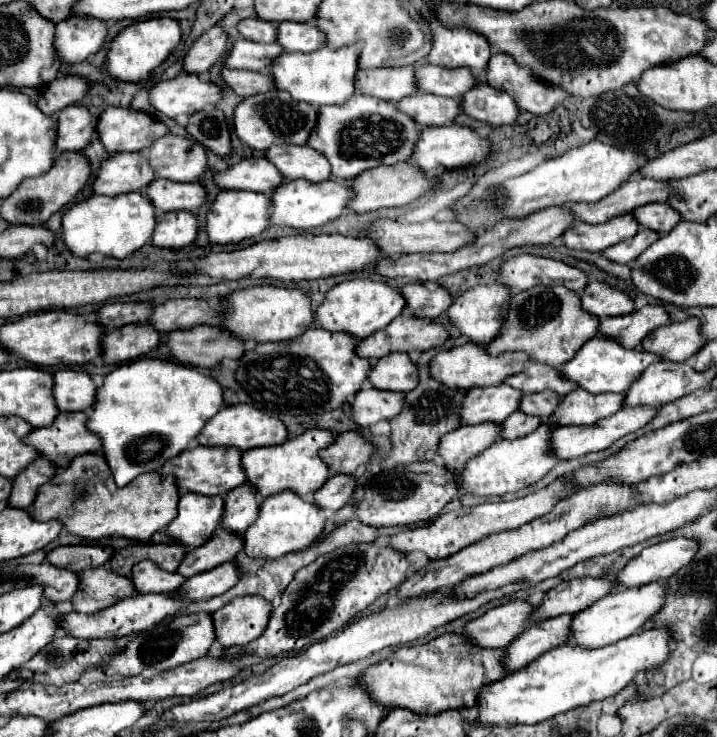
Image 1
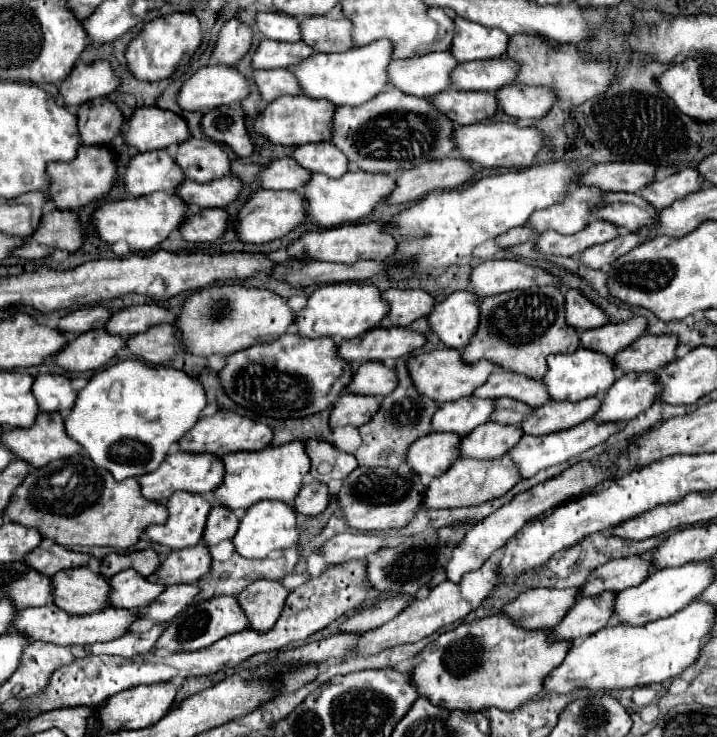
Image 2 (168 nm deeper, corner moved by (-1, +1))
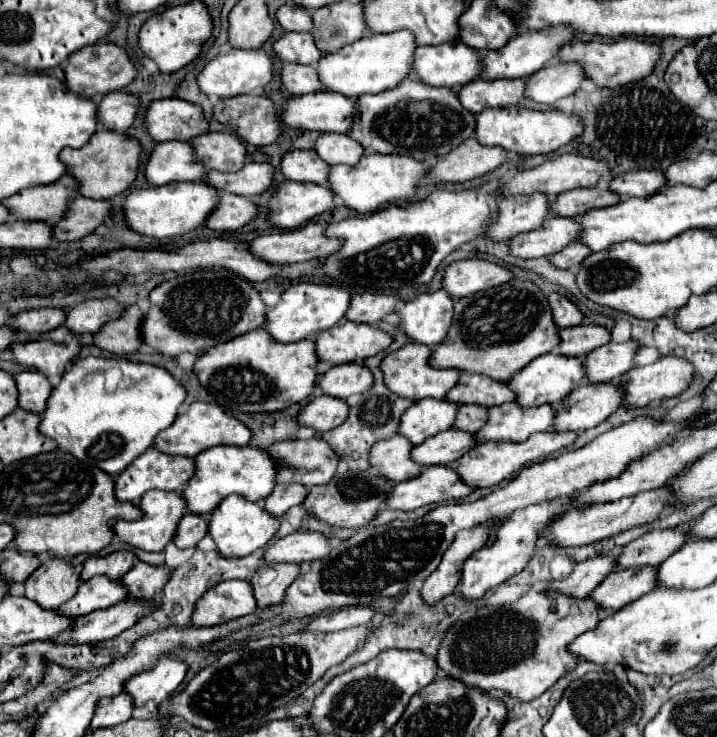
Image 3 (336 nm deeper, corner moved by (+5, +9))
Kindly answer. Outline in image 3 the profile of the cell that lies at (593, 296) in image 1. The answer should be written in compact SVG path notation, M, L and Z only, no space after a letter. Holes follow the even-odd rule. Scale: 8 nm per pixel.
M552 293L548 297L548 303L552 307L552 317L554 317L556 327L566 329L566 327L582 323L582 313L566 297L560 297L558 293Z

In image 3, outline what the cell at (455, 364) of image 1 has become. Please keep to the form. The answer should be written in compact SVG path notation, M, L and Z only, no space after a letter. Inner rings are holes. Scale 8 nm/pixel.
M406 343L402 349L388 353L380 363L386 387L392 393L396 393L404 399L410 399L410 401L422 401L426 397L442 399L456 385L456 379L460 377L460 371L432 367L428 363L430 353L432 353L432 349L430 347L420 347L420 343Z

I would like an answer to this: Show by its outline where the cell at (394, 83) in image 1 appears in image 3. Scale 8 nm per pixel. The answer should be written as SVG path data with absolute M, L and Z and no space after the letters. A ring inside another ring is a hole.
M460 39L442 45L420 45L414 57L414 73L422 83L432 87L460 89L462 85L478 79L482 55Z

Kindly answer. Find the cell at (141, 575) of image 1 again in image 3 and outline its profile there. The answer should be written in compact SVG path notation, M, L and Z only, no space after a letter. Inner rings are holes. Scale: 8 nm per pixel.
M92 577L88 583L80 583L76 595L68 603L60 605L56 613L64 617L88 615L92 611L108 609L120 601L124 601L124 587L120 587L120 581Z

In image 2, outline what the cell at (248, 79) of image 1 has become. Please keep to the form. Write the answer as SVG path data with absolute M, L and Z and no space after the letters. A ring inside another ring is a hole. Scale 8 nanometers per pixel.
M270 69L270 71L252 71L254 83L262 95L262 103L270 103L282 95L300 95L298 81L290 75L288 69Z

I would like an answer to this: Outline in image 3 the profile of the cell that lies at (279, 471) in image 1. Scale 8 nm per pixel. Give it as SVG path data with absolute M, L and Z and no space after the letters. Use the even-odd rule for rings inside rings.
M220 445L196 455L194 463L196 471L188 481L186 489L182 491L182 497L188 505L188 511L196 515L208 515L212 507L216 507L216 503L220 503L220 499L228 495L240 495L248 501L260 501L274 487L276 465L272 463L272 459L268 459L268 453L264 449Z

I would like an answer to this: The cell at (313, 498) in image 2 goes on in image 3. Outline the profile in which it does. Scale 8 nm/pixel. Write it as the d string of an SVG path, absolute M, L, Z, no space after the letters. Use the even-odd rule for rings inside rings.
M276 485L272 489L272 493L264 499L264 509L274 515L280 517L284 515L290 507L300 505L304 501L306 489L300 485Z

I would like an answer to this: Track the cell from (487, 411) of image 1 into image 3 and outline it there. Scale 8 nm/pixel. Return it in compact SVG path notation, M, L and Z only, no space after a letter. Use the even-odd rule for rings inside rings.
M438 399L416 401L402 417L398 433L404 435L412 445L420 445L424 439L434 437L440 431L452 427L452 415L456 415L456 403L444 403Z

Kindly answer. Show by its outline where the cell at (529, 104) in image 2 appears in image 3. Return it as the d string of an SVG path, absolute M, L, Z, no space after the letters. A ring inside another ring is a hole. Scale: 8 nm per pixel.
M552 61L526 81L526 99L552 105L558 99L576 93L586 79L584 75L586 71L580 63Z

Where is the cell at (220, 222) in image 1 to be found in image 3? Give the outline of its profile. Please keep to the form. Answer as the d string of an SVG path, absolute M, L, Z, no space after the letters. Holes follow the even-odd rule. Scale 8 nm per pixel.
M286 181L278 187L276 195L280 199L280 209L270 213L270 225L280 229L296 229L336 207L332 189L316 183Z

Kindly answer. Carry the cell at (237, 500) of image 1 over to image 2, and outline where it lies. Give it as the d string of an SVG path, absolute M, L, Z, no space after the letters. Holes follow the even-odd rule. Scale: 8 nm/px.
M218 505L212 507L210 515L208 515L208 523L206 523L206 531L204 531L204 541L208 545L218 545L226 539L232 539L236 535L240 519L234 515L234 511L226 511L226 507Z

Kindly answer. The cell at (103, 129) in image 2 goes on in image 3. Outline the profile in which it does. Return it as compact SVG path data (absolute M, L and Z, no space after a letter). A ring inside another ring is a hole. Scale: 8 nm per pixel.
M124 91L108 93L100 105L98 105L98 119L104 127L116 131L116 133L126 133L140 109L140 97Z

